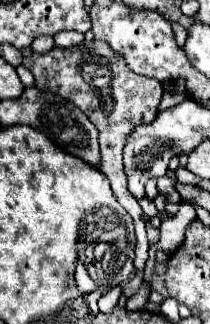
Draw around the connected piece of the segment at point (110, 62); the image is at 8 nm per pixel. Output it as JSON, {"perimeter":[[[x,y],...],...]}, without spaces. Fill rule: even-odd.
{"perimeter":[[[96,42],[92,46],[82,44],[78,48],[60,48],[56,46],[48,54],[32,54],[22,62],[36,78],[36,86],[46,92],[54,92],[70,102],[74,102],[98,128],[100,132],[100,148],[102,154],[108,154],[108,160],[114,160],[114,170],[106,172],[110,186],[118,204],[134,218],[136,226],[136,258],[134,268],[136,276],[128,280],[124,286],[124,296],[132,298],[142,286],[142,272],[148,260],[148,238],[146,238],[146,224],[142,222],[142,208],[138,206],[136,198],[130,194],[126,182],[126,174],[122,168],[122,146],[126,146],[126,138],[132,134],[134,126],[146,124],[154,120],[158,114],[158,104],[162,98],[162,86],[158,80],[148,76],[138,76],[126,68],[126,62],[106,46],[106,42]]]}

